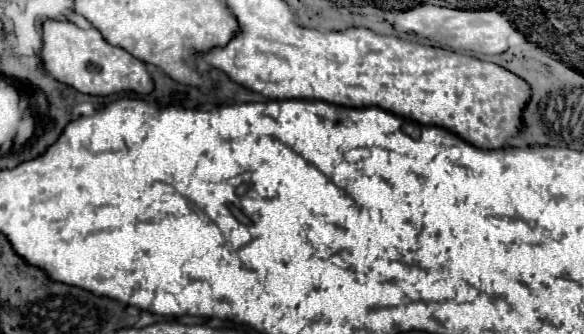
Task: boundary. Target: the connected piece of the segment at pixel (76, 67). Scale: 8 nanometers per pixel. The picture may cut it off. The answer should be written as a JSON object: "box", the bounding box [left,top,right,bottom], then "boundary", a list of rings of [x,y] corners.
{"box":[42,22,154,96],"boundary":[[[72,22],[44,24],[42,68],[56,80],[92,96],[110,96],[120,92],[136,92],[148,96],[154,90],[154,80],[148,74],[144,62],[130,56],[126,50],[108,44],[96,28],[82,30]]]}

